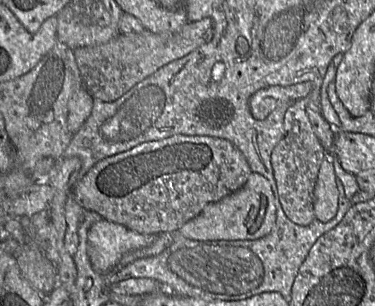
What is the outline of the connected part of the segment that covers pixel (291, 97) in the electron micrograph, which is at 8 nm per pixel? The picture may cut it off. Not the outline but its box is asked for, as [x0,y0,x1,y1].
[249,82,312,120]

